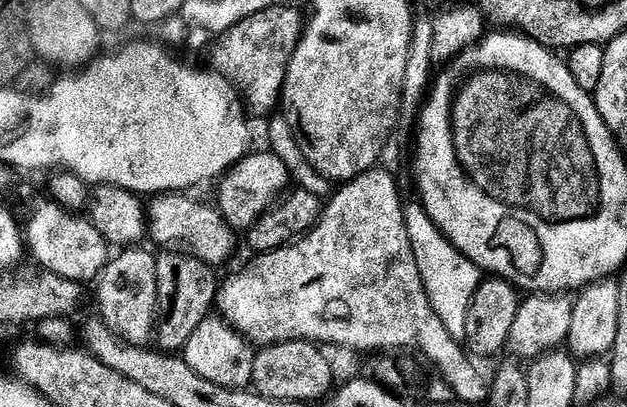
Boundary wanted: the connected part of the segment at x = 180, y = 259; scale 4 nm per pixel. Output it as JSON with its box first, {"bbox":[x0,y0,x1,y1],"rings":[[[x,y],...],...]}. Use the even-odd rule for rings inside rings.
{"bbox":[156,252,220,352],"rings":[[[166,252],[158,258],[158,308],[160,317],[156,323],[156,342],[159,342],[161,349],[166,352],[185,351],[188,340],[196,328],[205,318],[211,317],[213,308],[216,306],[216,299],[220,294],[220,281],[213,269],[202,262],[201,259],[191,256],[186,252]]]}

